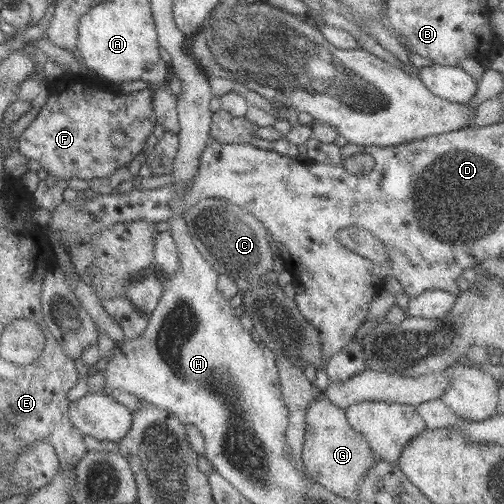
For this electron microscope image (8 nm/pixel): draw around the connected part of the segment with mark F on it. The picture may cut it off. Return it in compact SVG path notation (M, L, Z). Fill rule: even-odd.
M90 82L80 92L80 104L76 94L66 84L64 100L56 90L49 94L48 102L41 107L34 121L20 136L19 152L28 159L36 160L49 174L70 180L81 178L90 181L92 178L109 177L121 166L127 166L134 157L147 148L146 141L153 134L158 123L152 108L153 92L148 88L136 92L119 92L117 90L100 90L90 94ZM112 132L126 132L128 142L125 150L116 148L110 142Z

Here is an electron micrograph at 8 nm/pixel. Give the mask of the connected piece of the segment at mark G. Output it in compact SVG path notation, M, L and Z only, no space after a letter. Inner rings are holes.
M322 397L308 405L305 421L307 425L301 455L306 473L326 490L355 502L362 477L372 469L377 459L375 452L366 439L350 426L345 409L332 404L327 398Z

